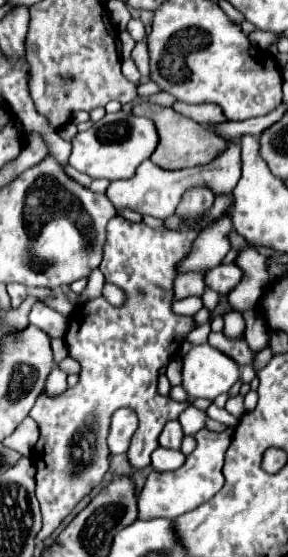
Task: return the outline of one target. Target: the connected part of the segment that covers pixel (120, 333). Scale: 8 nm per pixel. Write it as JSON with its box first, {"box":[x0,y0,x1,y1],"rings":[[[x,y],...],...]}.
{"box":[31,217,197,539],"rings":[[[115,217],[107,225],[107,241],[103,247],[103,261],[99,269],[107,275],[107,283],[121,287],[125,293],[125,303],[121,307],[109,305],[103,297],[87,301],[79,305],[73,315],[69,315],[69,327],[65,333],[65,343],[69,355],[81,363],[79,383],[75,387],[65,389],[59,395],[47,395],[45,391],[37,397],[35,407],[31,409],[31,417],[41,427],[41,437],[33,449],[33,459],[37,467],[37,499],[41,503],[43,513],[43,529],[39,531],[39,539],[47,539],[59,523],[73,511],[73,507],[87,495],[91,489],[103,479],[109,467],[109,451],[107,451],[107,429],[109,415],[119,407],[129,407],[137,413],[139,425],[132,437],[127,458],[133,467],[147,467],[151,463],[152,452],[159,447],[158,437],[167,421],[177,419],[179,413],[187,407],[187,403],[177,403],[171,397],[161,397],[157,393],[157,373],[165,367],[171,355],[177,353],[187,335],[197,327],[193,317],[177,315],[171,309],[175,301],[175,277],[177,265],[191,253],[191,245],[197,239],[195,231],[169,231],[169,229],[151,229],[145,223],[131,223],[127,219]]]}

